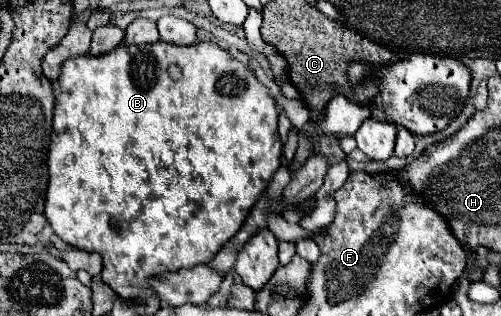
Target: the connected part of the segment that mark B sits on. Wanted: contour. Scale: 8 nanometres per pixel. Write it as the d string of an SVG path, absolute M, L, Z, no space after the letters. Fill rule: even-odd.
M167 42L155 44L119 44L113 52L101 56L77 56L65 60L59 74L59 94L55 98L55 116L51 130L51 144L47 152L47 170L49 184L45 192L45 218L51 224L53 232L67 244L97 252L103 256L101 278L111 286L123 300L137 300L141 296L151 296L149 280L161 272L177 272L181 268L191 268L197 264L207 264L217 250L237 234L243 220L247 218L253 204L263 194L267 182L279 168L281 158L281 140L277 134L277 106L269 96L269 90L255 78L255 74L235 60L229 52L211 42L197 42L191 46L173 46ZM169 66L181 68L181 78L173 80L167 72Z

